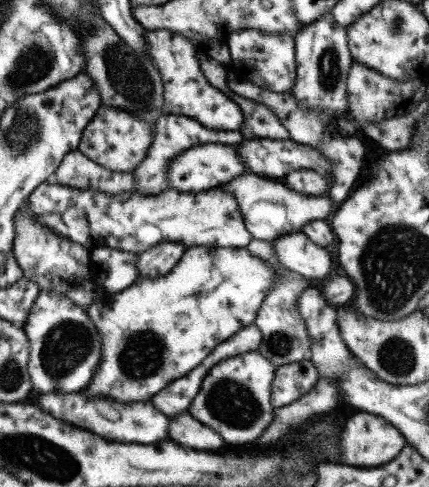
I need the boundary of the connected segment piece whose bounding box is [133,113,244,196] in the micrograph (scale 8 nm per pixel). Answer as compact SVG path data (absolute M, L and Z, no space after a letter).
M170 113L162 115L156 121L153 141L146 158L133 170L134 184L136 184L135 192L144 196L156 196L167 191L170 188L168 177L166 177L168 166L170 166L170 160L174 160L174 156L178 156L180 152L208 143L238 145L243 140L244 136L238 130L210 130L210 128L204 128L200 122L188 116L178 116Z

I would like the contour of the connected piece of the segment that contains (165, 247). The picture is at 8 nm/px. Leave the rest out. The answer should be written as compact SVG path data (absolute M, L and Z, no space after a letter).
M176 241L156 245L141 252L138 254L138 260L136 262L138 276L136 276L136 280L134 281L138 281L140 277L166 275L180 261L186 249L184 243L178 243Z

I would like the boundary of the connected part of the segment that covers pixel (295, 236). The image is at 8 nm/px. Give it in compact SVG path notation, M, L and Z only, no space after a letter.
M302 231L286 232L286 236L274 238L272 247L282 266L297 272L314 284L331 277L330 252L314 244Z

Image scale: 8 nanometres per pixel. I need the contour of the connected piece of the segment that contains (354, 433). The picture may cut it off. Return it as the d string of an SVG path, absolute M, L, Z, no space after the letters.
M354 411L352 416L348 416L348 420L342 420L342 424L344 424L344 430L340 430L340 456L336 459L340 465L348 464L358 469L381 466L382 462L386 464L396 458L407 445L392 424L363 411Z

